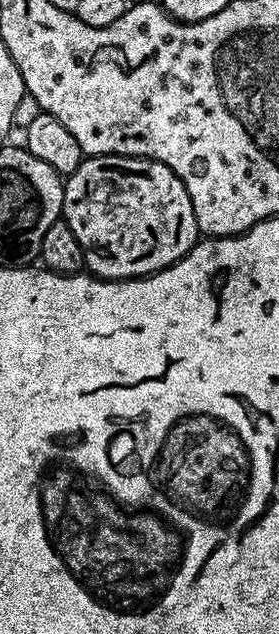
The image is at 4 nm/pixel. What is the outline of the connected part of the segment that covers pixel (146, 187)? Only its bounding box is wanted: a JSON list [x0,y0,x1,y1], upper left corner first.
[61,156,200,280]

